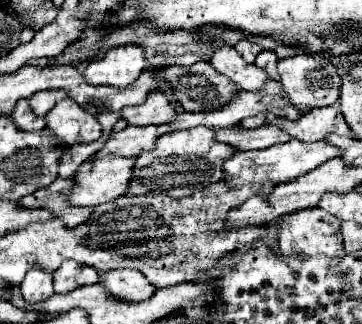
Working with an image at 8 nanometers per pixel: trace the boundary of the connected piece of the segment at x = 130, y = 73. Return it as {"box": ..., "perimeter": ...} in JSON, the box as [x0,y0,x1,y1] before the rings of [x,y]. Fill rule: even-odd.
{"box":[84,44,144,86],"perimeter":[[[134,44],[110,48],[102,60],[92,60],[84,70],[84,78],[92,86],[130,86],[144,70],[144,50]]]}

